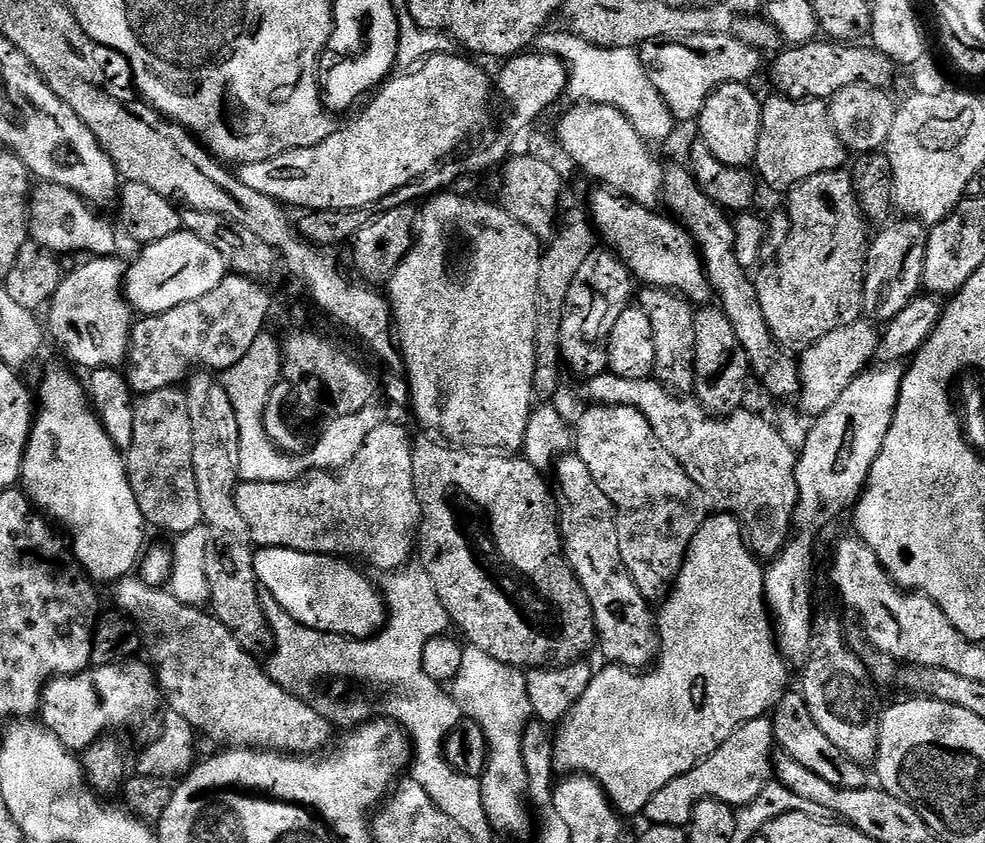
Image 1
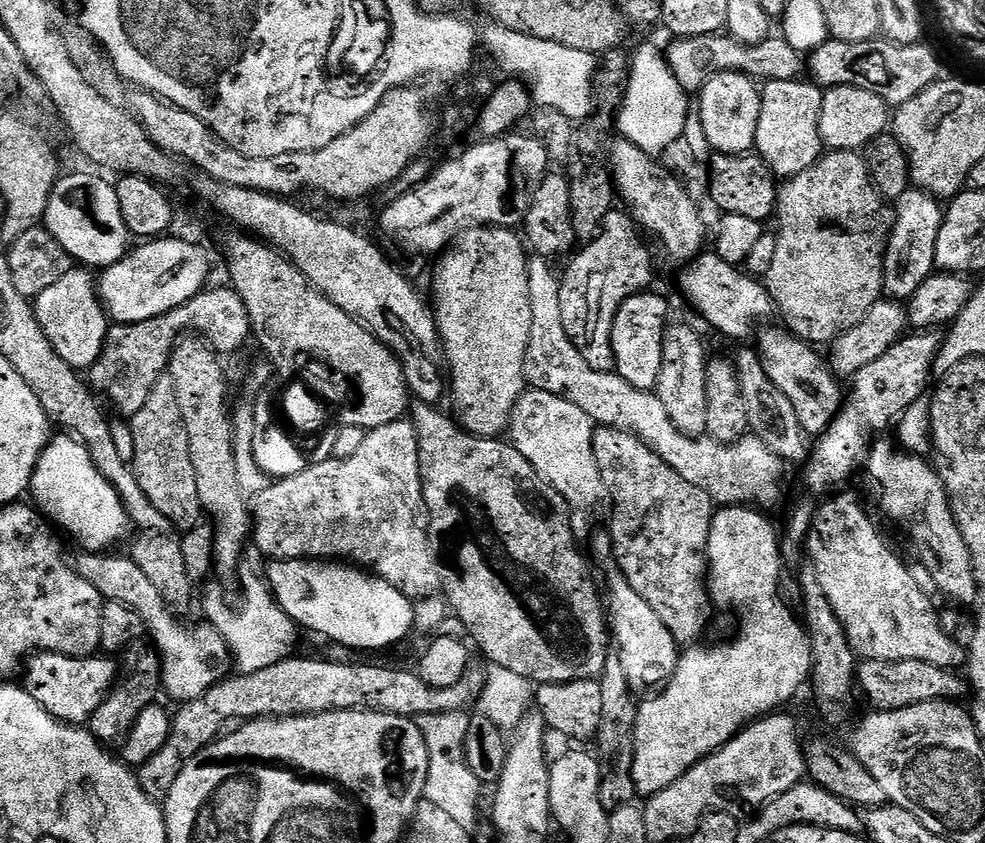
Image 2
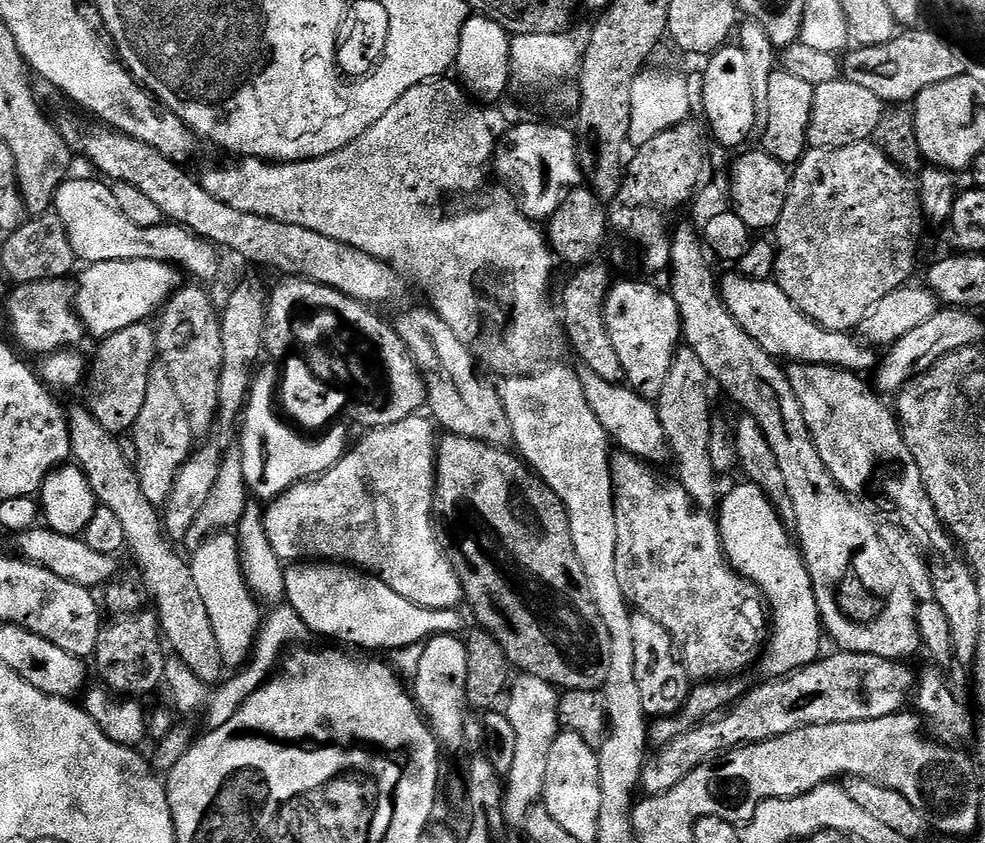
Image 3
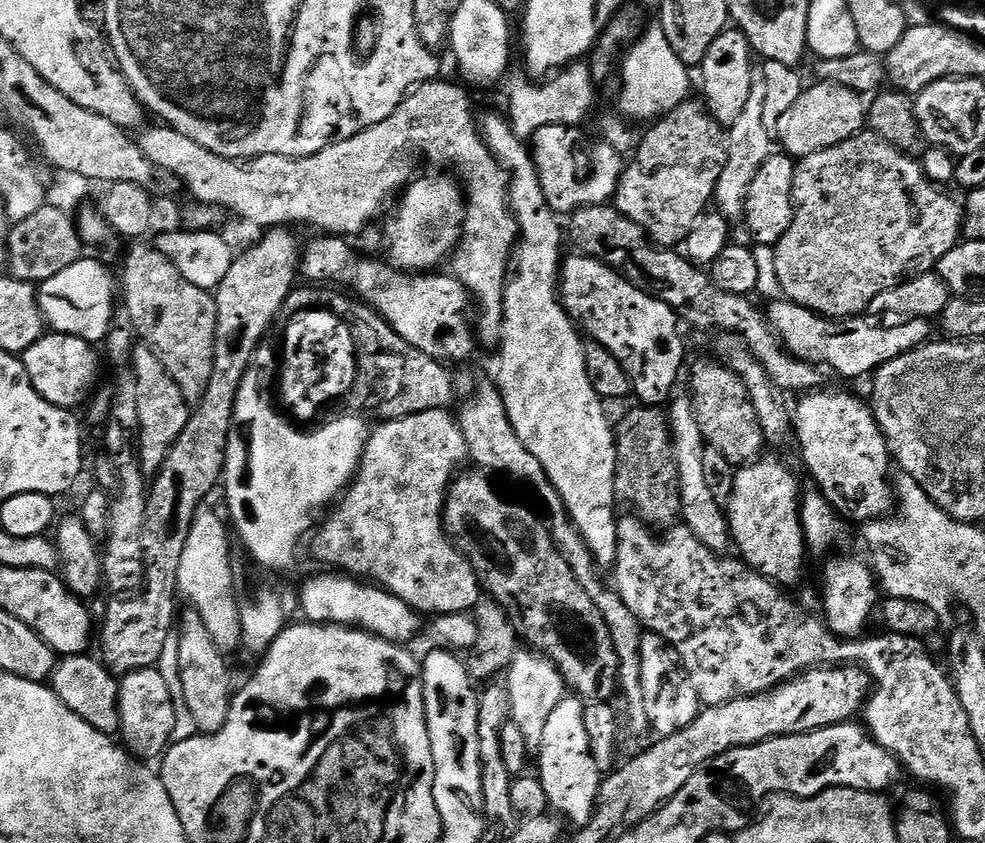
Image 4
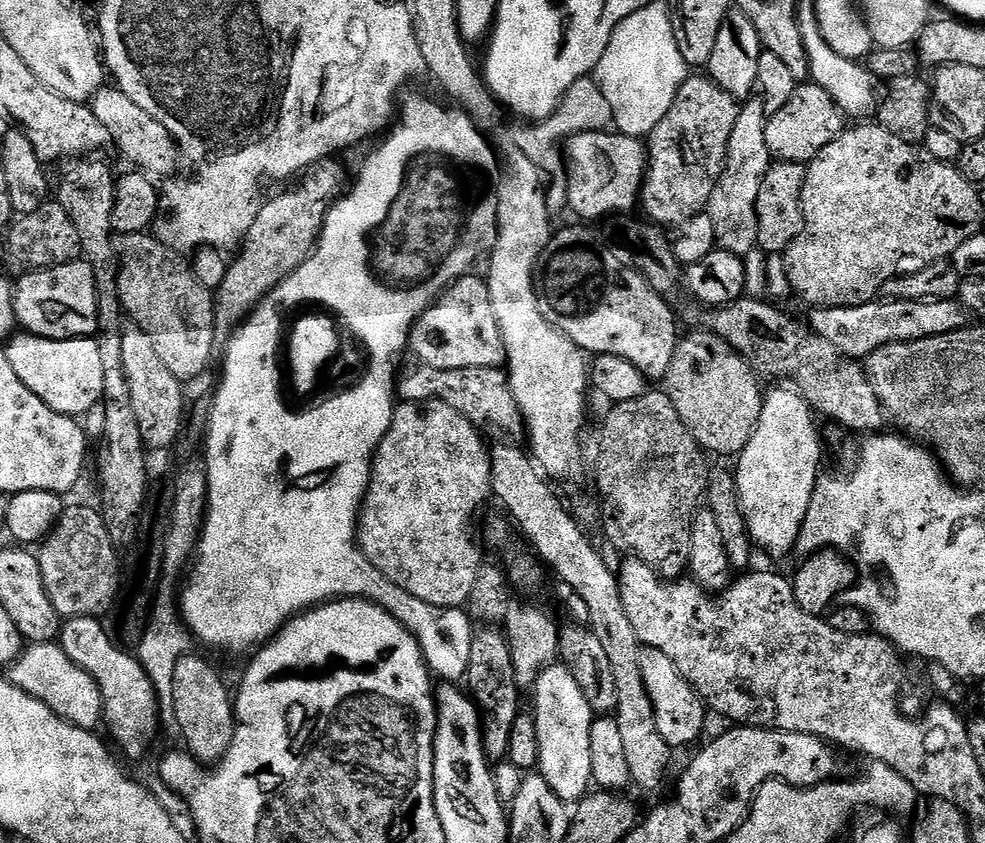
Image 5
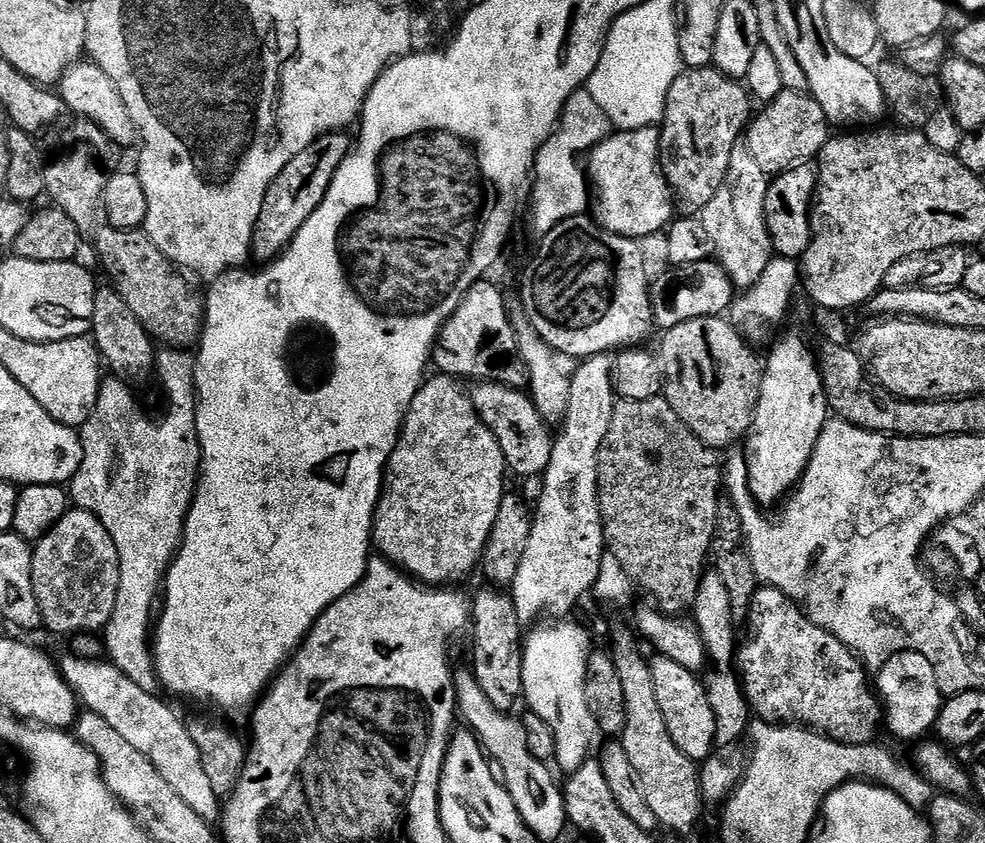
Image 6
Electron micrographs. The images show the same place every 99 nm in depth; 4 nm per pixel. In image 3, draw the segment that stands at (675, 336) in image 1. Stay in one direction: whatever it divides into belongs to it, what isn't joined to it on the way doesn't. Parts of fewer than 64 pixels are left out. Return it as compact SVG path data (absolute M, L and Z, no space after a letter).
M686 346L677 348L670 374L666 374L666 386L662 386L662 394L656 404L656 413L660 416L662 430L668 439L671 459L676 459L675 479L701 512L715 513L718 508L715 484L718 473L712 468L708 449L714 416L713 413L708 413L707 384L710 384L710 377L706 366L702 366L698 359L698 354Z

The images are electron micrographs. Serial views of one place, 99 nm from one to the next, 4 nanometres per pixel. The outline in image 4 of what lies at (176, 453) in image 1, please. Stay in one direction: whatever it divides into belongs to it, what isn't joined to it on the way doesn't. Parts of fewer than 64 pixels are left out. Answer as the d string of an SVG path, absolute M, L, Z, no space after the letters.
M146 346L137 347L132 354L132 373L138 382L138 451L145 476L155 477L167 460L171 448L186 429L190 415L189 401L185 400L178 382L166 374L166 366Z

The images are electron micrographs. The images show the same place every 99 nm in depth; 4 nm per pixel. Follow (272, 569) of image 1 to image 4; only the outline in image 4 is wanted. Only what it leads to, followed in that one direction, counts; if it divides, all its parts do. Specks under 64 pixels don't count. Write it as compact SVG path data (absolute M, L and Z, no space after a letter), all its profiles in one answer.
M332 574L336 576L312 576L300 588L300 608L304 611L303 619L313 624L343 624L346 628L360 628L364 632L372 632L383 640L393 640L395 644L404 644L420 628L421 617L402 598L393 596L391 592L372 582L361 582L348 574Z

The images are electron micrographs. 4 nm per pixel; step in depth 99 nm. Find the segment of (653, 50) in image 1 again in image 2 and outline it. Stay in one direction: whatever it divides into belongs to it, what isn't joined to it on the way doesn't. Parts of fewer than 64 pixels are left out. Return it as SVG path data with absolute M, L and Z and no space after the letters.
M727 34L686 36L671 42L673 44L666 48L669 68L688 94L699 93L706 81L717 72L740 72L757 82L786 82L801 79L806 68L805 57L780 34L773 34L760 44L743 44Z

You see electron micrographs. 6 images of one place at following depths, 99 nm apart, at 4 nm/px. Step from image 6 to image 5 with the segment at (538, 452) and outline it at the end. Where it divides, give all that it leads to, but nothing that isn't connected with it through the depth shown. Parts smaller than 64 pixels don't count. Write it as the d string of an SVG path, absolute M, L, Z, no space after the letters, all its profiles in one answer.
M419 362L413 363L413 368L408 368L399 373L398 396L401 401L413 404L422 404L430 400L441 400L450 406L458 415L464 416L477 429L489 428L500 442L507 442L513 446L519 445L525 439L526 429L524 415L514 398L514 390L508 381L508 374L504 368L471 368L470 370L434 370L434 366L426 366Z

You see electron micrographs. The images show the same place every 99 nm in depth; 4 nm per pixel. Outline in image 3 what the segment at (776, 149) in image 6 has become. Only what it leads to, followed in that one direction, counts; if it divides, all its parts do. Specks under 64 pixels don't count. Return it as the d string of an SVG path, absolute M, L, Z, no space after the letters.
M843 78L834 82L825 82L823 86L818 86L815 90L814 106L810 110L808 126L808 148L837 148L838 146L854 146L863 140L871 141L874 129L878 127L878 122L882 122L882 114L886 111L886 105L878 98L878 94Z

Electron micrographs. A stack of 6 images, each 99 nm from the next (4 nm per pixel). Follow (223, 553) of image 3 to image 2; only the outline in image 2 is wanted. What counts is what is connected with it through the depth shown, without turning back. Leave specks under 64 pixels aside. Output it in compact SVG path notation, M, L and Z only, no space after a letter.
M212 584L204 592L203 619L219 630L222 638L228 643L231 659L237 673L250 673L264 670L282 662L293 655L296 644L298 625L280 609L271 591L267 587L248 588L244 592L244 605L235 608L228 604L224 597L224 588L220 584Z

